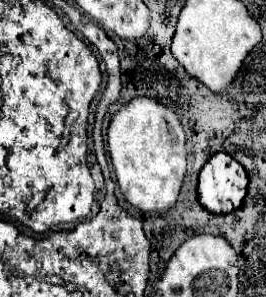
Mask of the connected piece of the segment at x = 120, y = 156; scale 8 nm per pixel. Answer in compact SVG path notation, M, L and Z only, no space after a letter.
M137 96L117 110L107 128L107 148L127 202L141 212L167 212L177 202L185 166L185 134L173 110L147 96Z

